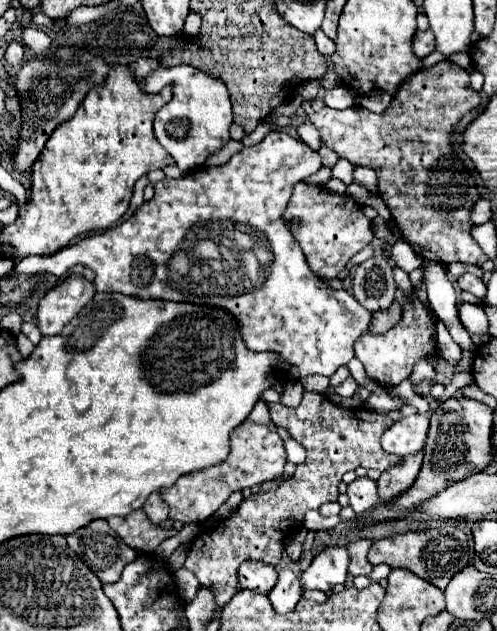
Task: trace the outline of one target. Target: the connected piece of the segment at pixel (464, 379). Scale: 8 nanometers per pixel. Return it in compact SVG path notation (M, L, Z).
M461 372L456 374L451 383L445 388L444 395L434 399L434 401L437 403L445 402L445 400L452 398L457 390L471 384L471 382L473 382L471 372Z

